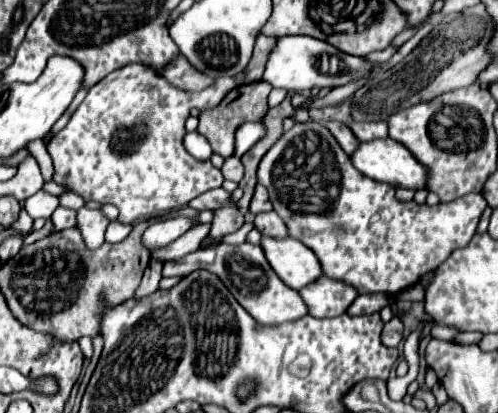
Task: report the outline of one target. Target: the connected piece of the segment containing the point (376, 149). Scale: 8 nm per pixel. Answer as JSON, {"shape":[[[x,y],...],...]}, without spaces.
{"shape":[[[391,137],[359,143],[355,153],[351,153],[351,163],[361,175],[365,175],[365,177],[369,177],[373,181],[389,183],[393,187],[423,189],[425,181],[427,181],[427,169],[423,169],[423,165],[419,165],[419,161],[415,161],[415,157],[401,143],[393,141]]]}

